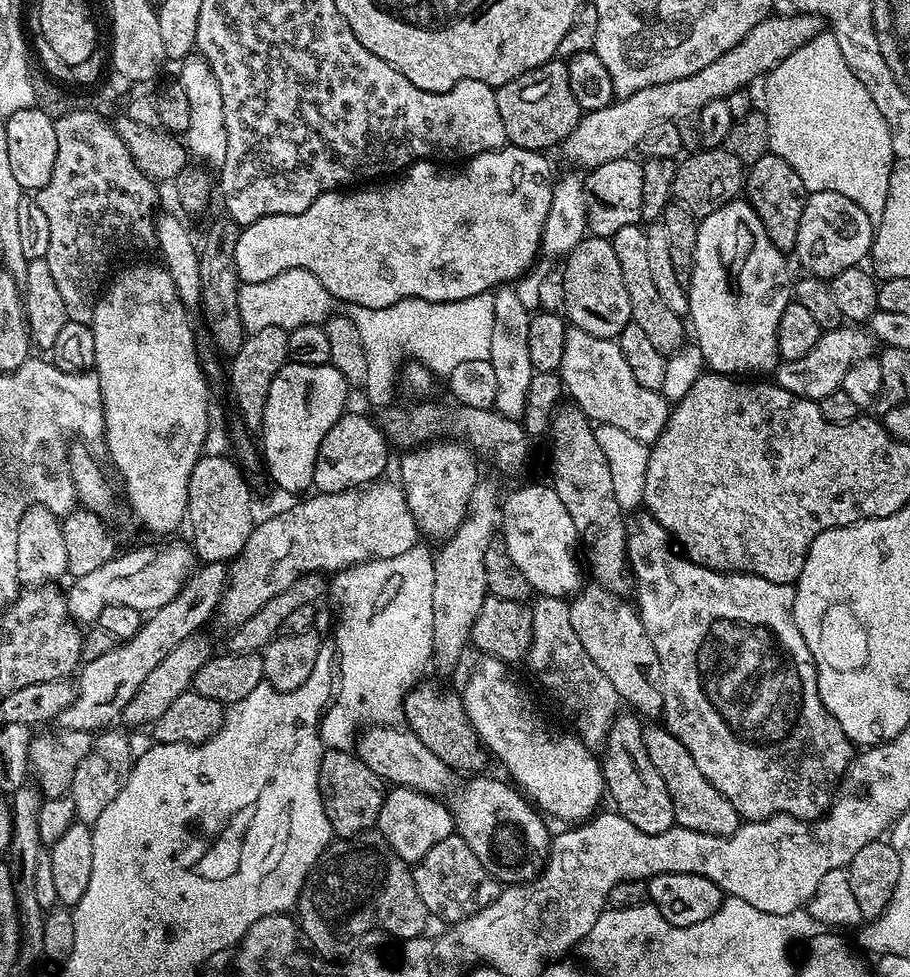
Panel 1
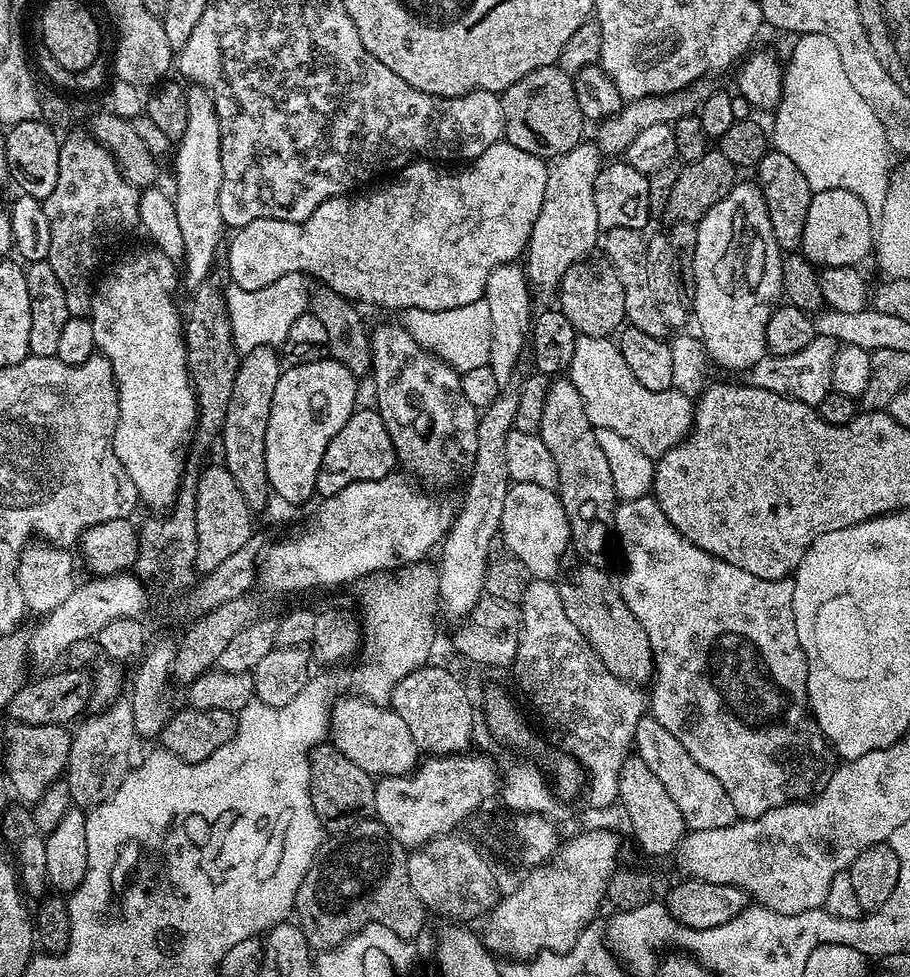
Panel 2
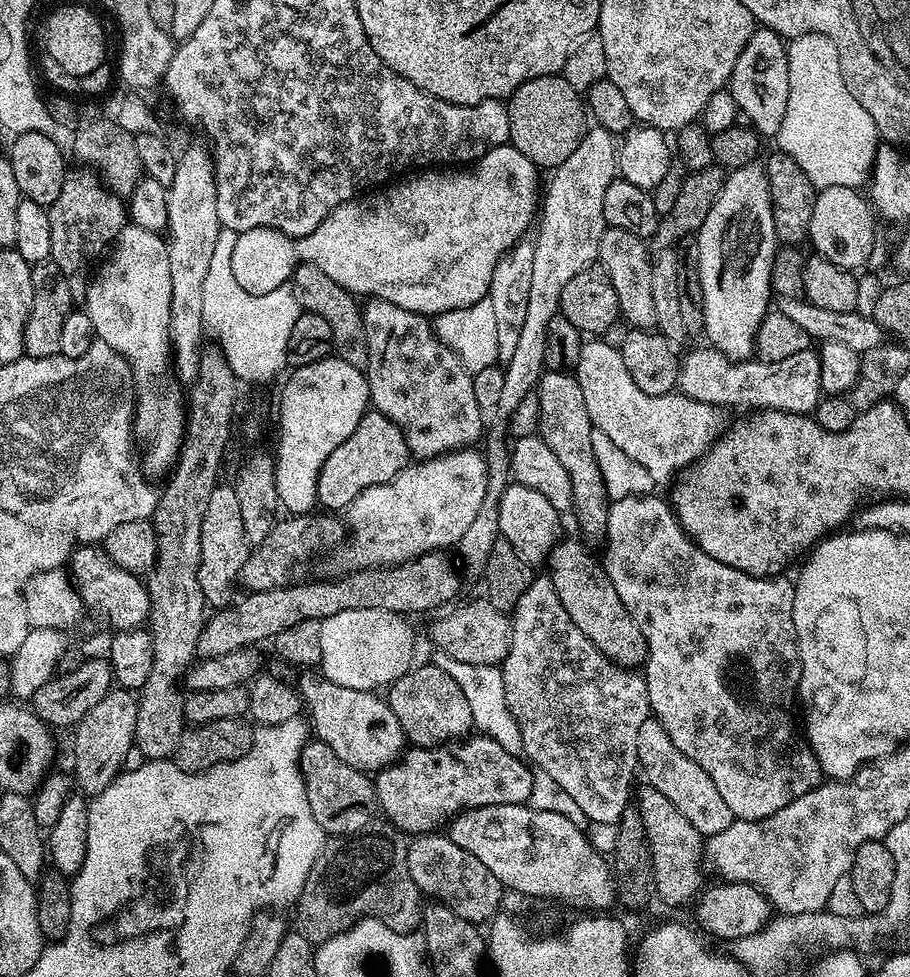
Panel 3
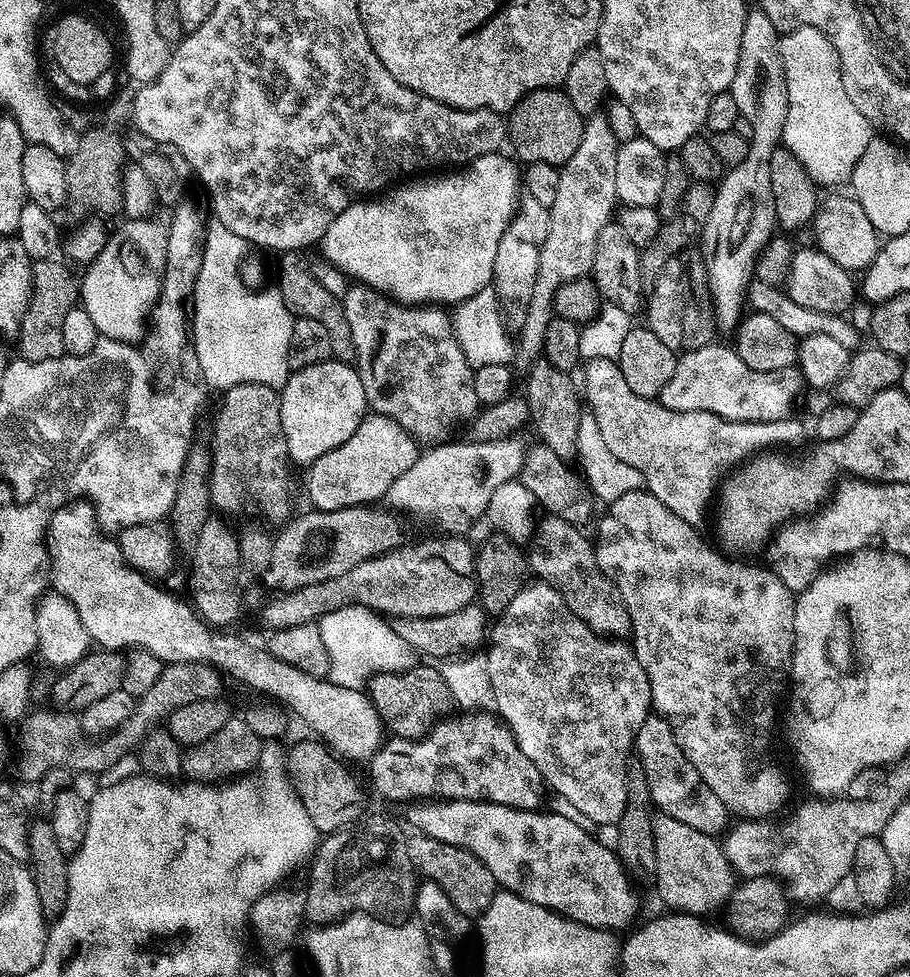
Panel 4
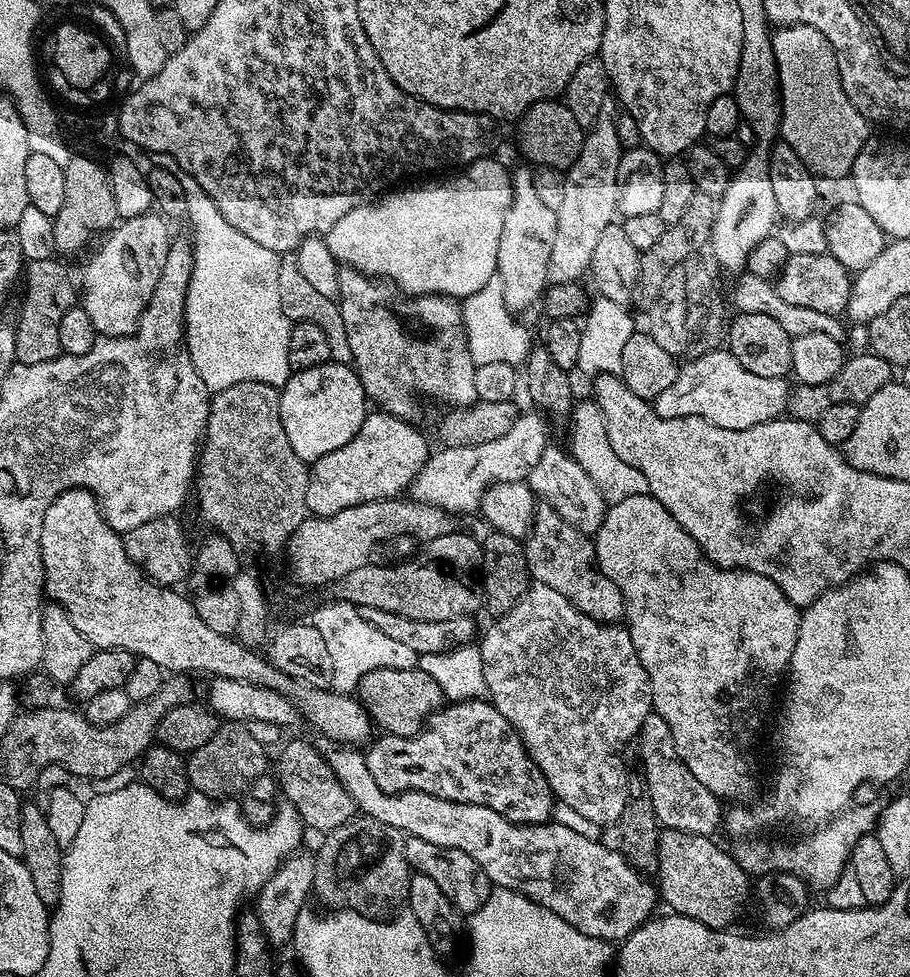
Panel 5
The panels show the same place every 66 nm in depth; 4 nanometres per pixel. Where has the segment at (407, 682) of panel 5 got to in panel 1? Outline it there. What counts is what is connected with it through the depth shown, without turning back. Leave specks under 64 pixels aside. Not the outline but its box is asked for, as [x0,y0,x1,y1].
[403,682,490,774]

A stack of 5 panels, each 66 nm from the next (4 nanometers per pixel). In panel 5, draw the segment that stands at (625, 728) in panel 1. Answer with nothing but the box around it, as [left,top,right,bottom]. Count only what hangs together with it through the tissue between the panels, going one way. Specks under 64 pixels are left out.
[654,828,750,930]

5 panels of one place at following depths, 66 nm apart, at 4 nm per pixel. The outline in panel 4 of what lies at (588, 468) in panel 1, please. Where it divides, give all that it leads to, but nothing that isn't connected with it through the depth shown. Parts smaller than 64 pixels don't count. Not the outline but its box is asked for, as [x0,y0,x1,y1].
[522,358,582,462]

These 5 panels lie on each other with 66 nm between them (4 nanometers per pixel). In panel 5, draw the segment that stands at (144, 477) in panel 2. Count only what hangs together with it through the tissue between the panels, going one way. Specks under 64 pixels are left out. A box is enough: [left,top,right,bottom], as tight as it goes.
[82,210,170,336]

